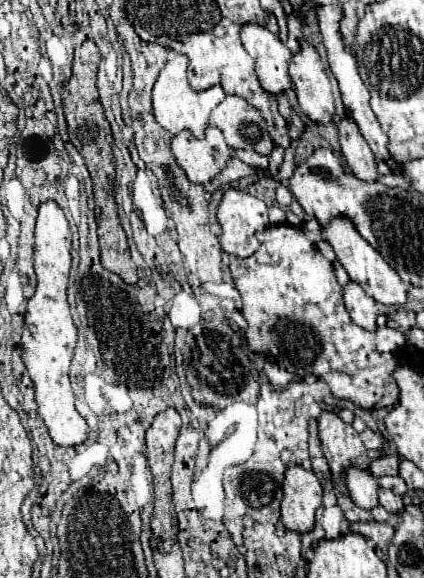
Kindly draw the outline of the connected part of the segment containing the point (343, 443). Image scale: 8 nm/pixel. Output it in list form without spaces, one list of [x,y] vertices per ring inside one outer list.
[[[322,412],[322,416],[318,418],[318,436],[320,436],[320,442],[322,442],[322,452],[324,452],[324,458],[328,460],[328,466],[330,466],[330,472],[332,472],[332,484],[334,484],[334,492],[336,492],[336,498],[338,498],[338,506],[342,508],[346,520],[350,522],[386,522],[390,518],[390,514],[378,506],[374,510],[362,510],[358,506],[352,504],[352,500],[348,498],[348,490],[346,490],[346,482],[344,482],[344,474],[346,474],[346,468],[348,466],[356,466],[356,468],[368,468],[368,464],[376,458],[382,456],[382,452],[378,450],[366,450],[362,440],[360,440],[360,434],[350,426],[350,424],[344,424],[334,412]]]

